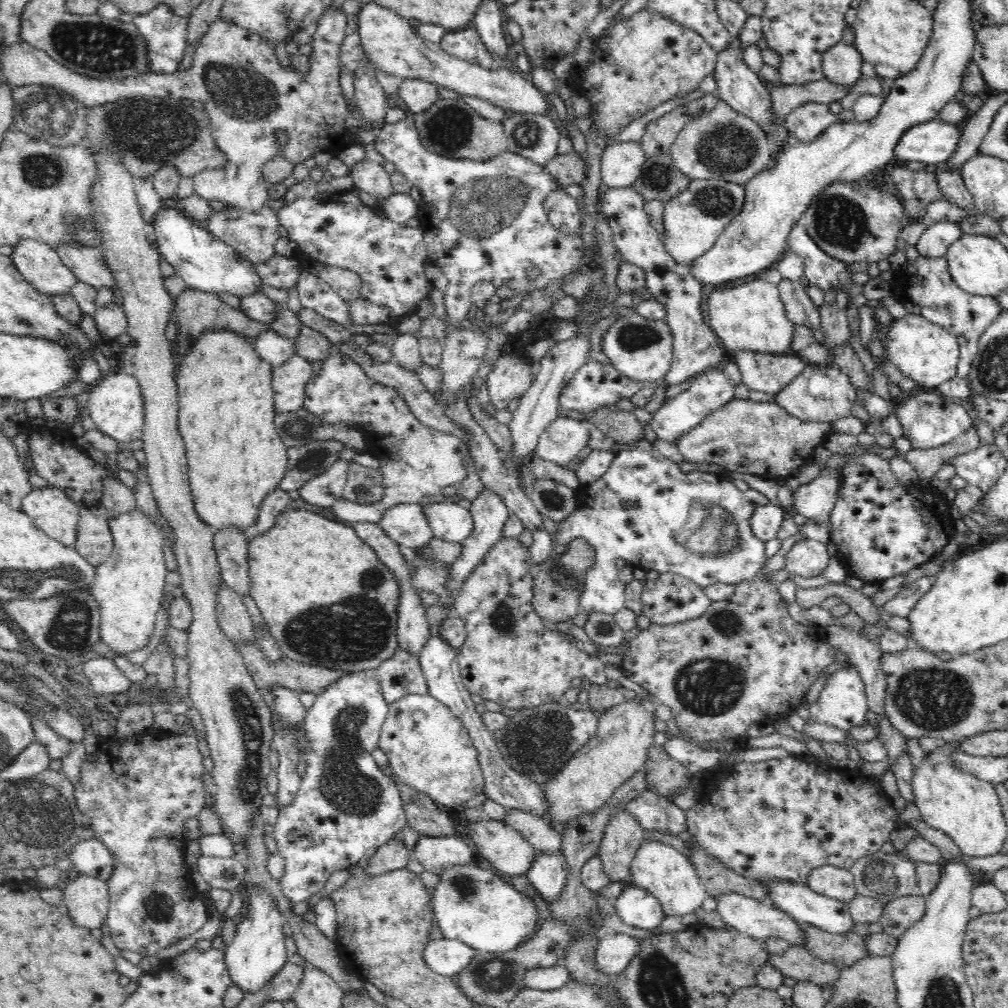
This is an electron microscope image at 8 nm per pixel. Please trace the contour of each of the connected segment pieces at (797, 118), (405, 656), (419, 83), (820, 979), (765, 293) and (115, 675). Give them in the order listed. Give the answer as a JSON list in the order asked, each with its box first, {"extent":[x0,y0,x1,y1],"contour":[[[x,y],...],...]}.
[{"extent":[786,102,838,142],"contour":[[[806,102],[792,110],[792,114],[786,118],[786,130],[794,138],[810,142],[812,138],[818,138],[818,134],[822,134],[834,122],[838,122],[838,114],[832,114],[828,104]]]},{"extent":[378,646,430,704],"contour":[[[398,646],[396,654],[390,660],[382,662],[378,668],[382,692],[388,704],[400,700],[406,694],[428,694],[430,688],[426,686],[426,676],[422,672],[420,656],[402,650]]]},{"extent":[398,78,440,114],"contour":[[[406,78],[400,86],[400,92],[398,96],[406,102],[406,106],[418,114],[418,112],[424,112],[428,110],[430,106],[434,106],[438,100],[440,100],[440,94],[438,94],[438,86],[436,84],[430,84],[426,80],[420,80],[420,78]]]},{"extent":[768,946,840,986],"contour":[[[790,946],[784,954],[770,954],[768,962],[784,976],[796,980],[808,980],[818,986],[836,984],[840,978],[840,972],[834,964],[814,958],[804,946]]]},{"extent":[708,280,796,354],"contour":[[[752,280],[734,288],[714,288],[708,296],[708,326],[716,332],[728,352],[750,350],[760,354],[794,354],[790,344],[796,326],[786,316],[786,308],[776,284]]]},{"extent":[80,658,132,694],"contour":[[[94,658],[82,664],[80,672],[90,680],[90,688],[96,694],[114,694],[128,692],[132,680],[118,668],[118,664],[110,658]]]}]

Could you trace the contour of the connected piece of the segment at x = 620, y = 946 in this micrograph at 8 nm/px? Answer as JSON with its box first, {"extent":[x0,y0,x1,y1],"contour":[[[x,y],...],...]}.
{"extent":[594,932,638,976],"contour":[[[604,932],[594,956],[596,970],[608,976],[618,976],[634,960],[634,954],[638,954],[638,940],[624,934]]]}

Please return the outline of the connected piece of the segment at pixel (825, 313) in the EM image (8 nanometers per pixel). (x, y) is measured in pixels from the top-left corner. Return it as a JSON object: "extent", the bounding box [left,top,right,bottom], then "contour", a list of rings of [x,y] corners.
{"extent":[820,302,850,350],"contour":[[[824,302],[820,306],[820,318],[822,318],[822,330],[826,332],[826,342],[822,344],[826,350],[836,348],[842,344],[850,344],[850,322],[848,322],[848,308],[840,308],[836,302]]]}

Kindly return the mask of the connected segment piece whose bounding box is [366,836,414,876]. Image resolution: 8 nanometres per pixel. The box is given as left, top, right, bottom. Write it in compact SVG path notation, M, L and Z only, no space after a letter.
M392 836L384 846L376 850L376 856L370 858L366 872L370 872L372 876L382 876L392 870L408 870L412 854L414 850L408 850L408 846L404 846L402 840Z

